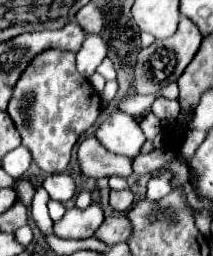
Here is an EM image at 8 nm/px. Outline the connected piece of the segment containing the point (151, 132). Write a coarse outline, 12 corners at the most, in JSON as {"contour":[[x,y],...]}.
{"contour":[[149,111],[141,121],[147,143],[143,151],[151,151],[153,137],[161,131],[159,119]]}

